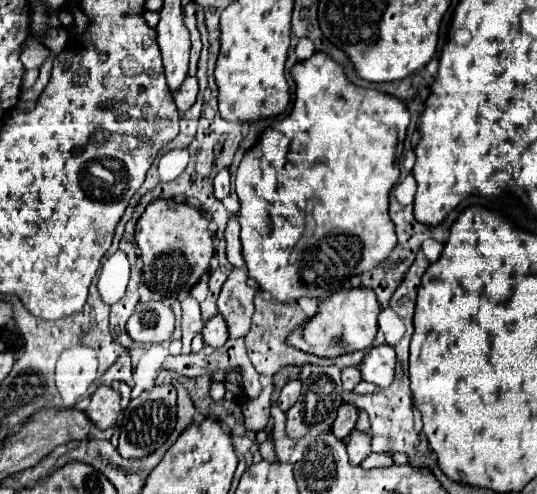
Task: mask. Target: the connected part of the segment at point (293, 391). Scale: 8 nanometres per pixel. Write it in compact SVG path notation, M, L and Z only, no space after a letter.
M290 380L284 388L282 388L282 392L280 392L280 396L278 396L278 406L280 406L280 410L290 410L292 406L294 406L294 402L298 400L298 396L302 394L302 382L300 380Z

